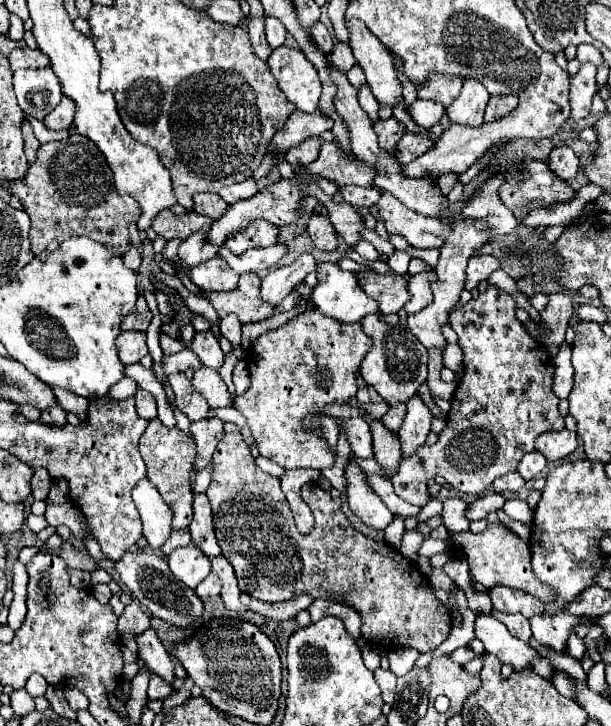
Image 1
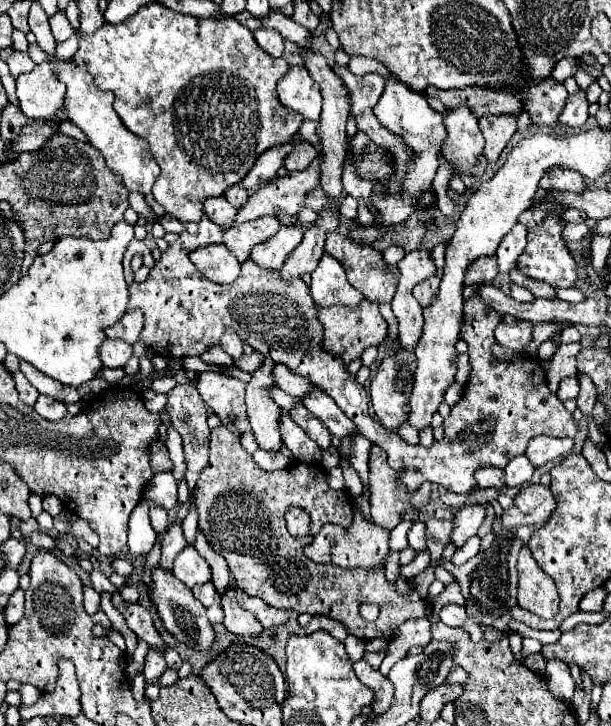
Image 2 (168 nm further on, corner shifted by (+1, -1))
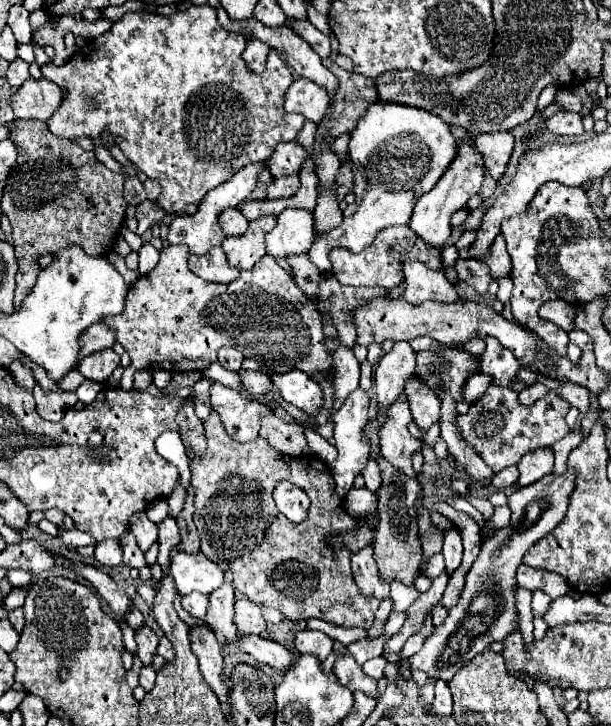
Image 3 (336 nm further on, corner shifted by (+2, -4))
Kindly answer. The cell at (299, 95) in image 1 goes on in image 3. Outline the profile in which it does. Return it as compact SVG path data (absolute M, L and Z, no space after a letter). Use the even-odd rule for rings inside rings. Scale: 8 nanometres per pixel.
M297 79L285 95L285 111L301 113L305 119L319 123L329 105L329 93L311 79Z

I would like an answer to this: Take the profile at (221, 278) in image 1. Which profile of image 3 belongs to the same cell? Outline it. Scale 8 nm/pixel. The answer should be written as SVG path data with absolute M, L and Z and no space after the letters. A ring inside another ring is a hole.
M221 247L211 249L207 255L191 255L189 269L197 277L205 281L213 281L213 283L231 283L239 277L239 271L229 267L227 257Z

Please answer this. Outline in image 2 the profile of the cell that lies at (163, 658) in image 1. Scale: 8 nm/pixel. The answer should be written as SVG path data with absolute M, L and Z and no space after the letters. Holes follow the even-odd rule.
M128 604L128 610L126 610L124 618L126 618L128 628L138 636L138 640L144 640L150 648L156 648L160 652L164 652L168 648L166 642L156 632L152 614L146 608L142 608L140 604Z

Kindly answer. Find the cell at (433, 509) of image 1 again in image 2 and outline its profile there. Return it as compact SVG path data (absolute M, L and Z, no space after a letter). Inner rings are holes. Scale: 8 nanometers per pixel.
M472 504L472 506L464 506L460 510L456 510L454 514L454 528L452 528L452 542L456 546L462 546L470 536L474 536L482 524L486 516L486 504Z

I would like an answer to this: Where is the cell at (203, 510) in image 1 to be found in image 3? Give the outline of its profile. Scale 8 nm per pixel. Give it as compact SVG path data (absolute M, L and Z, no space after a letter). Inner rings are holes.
M229 581L223 583L221 589L213 591L209 597L209 609L205 623L211 627L211 631L223 635L227 643L235 643L239 639L233 623L233 585Z

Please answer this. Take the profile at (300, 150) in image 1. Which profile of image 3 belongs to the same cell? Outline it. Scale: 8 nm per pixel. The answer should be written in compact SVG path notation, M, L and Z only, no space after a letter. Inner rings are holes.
M291 141L275 145L275 153L265 161L265 165L273 177L287 177L287 175L297 175L305 159L307 151L297 141Z

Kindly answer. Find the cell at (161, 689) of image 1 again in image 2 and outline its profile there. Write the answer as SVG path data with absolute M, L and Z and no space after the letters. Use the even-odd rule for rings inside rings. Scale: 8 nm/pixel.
M150 650L146 654L146 666L144 666L144 678L146 682L152 682L152 684L158 684L160 676L164 674L166 670L166 662L164 662L164 656L158 652L158 650Z

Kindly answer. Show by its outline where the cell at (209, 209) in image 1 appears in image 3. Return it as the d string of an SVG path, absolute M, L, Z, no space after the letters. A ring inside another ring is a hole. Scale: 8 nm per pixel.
M225 209L219 215L219 223L221 223L221 227L223 227L223 231L225 231L227 237L239 237L249 227L249 221L241 215L239 209Z

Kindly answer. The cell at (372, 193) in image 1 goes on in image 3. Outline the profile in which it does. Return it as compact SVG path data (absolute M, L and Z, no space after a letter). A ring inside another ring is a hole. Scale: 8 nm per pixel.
M279 177L273 179L267 185L267 199L283 199L283 197L293 197L295 191L299 189L299 177Z

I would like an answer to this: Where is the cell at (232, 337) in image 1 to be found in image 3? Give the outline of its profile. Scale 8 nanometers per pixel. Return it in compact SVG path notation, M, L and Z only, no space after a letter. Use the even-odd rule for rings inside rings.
M223 347L219 349L219 357L217 361L227 369L227 371L239 371L241 369L241 363L243 363L243 355L233 349L233 347Z

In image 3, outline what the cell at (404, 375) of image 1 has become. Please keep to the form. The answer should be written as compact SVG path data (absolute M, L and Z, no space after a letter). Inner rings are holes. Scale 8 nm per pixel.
M405 395L389 407L387 421L379 433L381 437L381 457L385 457L395 469L407 477L415 477L411 457L423 449L423 441L415 439L407 425L413 421L409 413L409 401Z

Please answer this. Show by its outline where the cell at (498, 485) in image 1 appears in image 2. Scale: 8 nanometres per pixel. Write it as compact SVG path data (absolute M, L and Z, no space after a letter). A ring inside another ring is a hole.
M484 468L484 470L478 470L474 474L474 478L478 482L478 488L496 488L496 490L504 490L506 488L504 470L500 470L500 468Z

